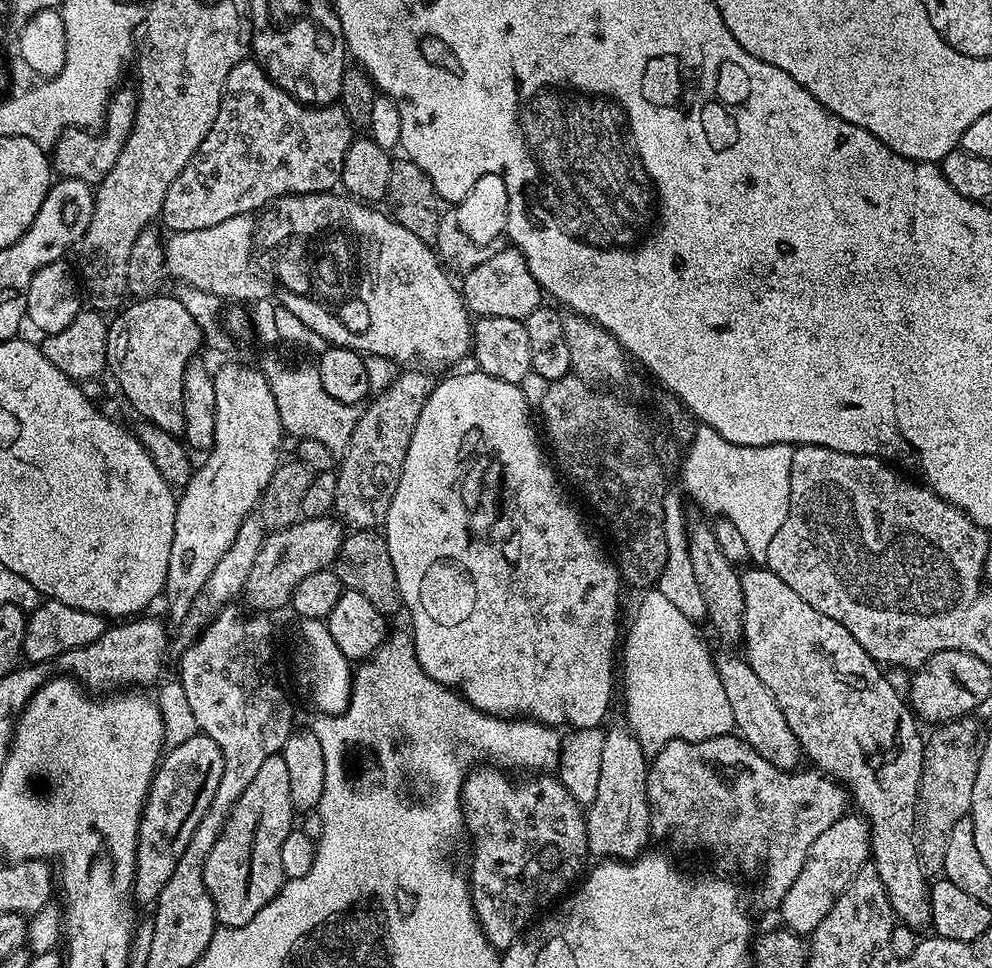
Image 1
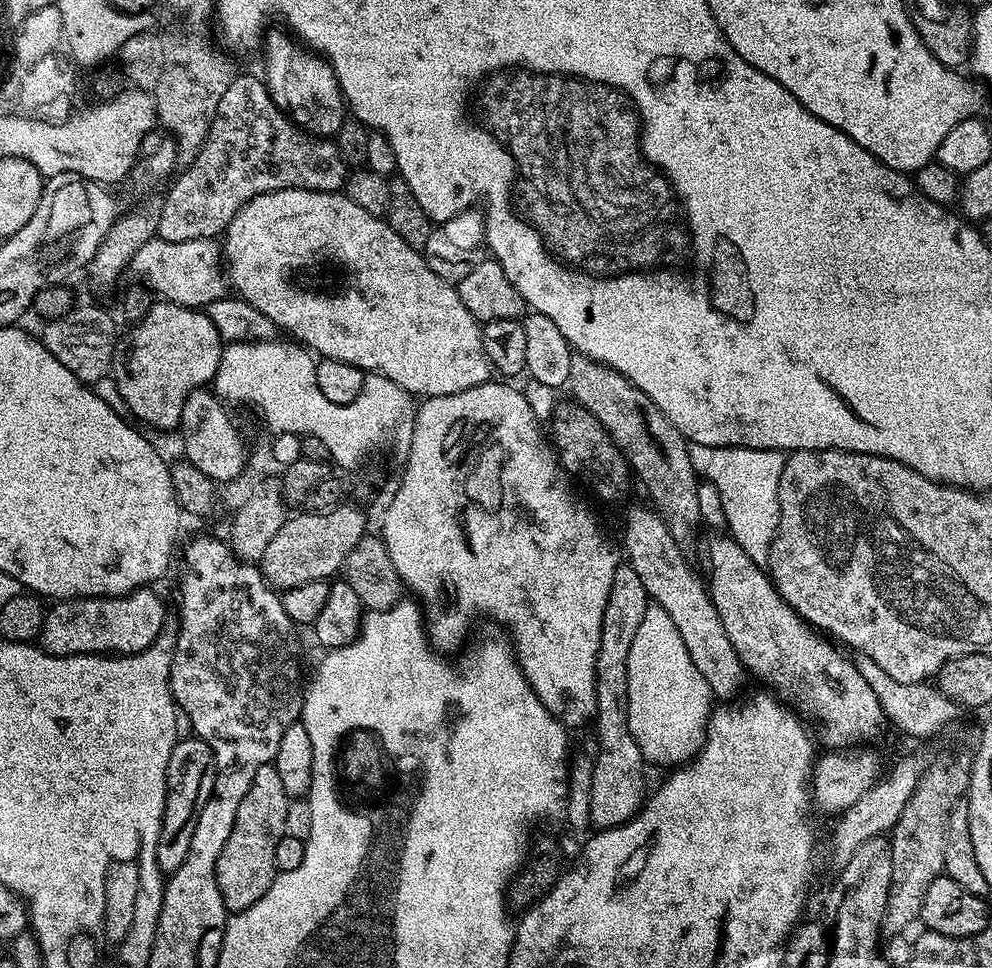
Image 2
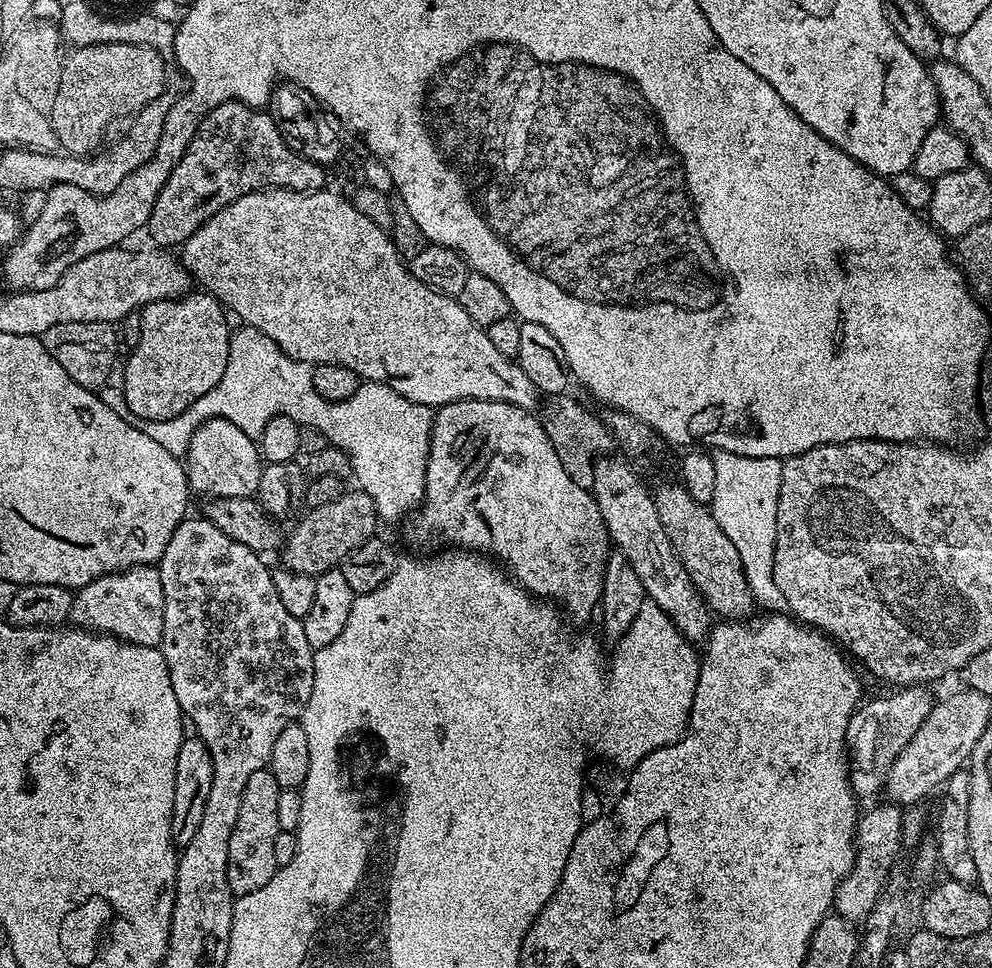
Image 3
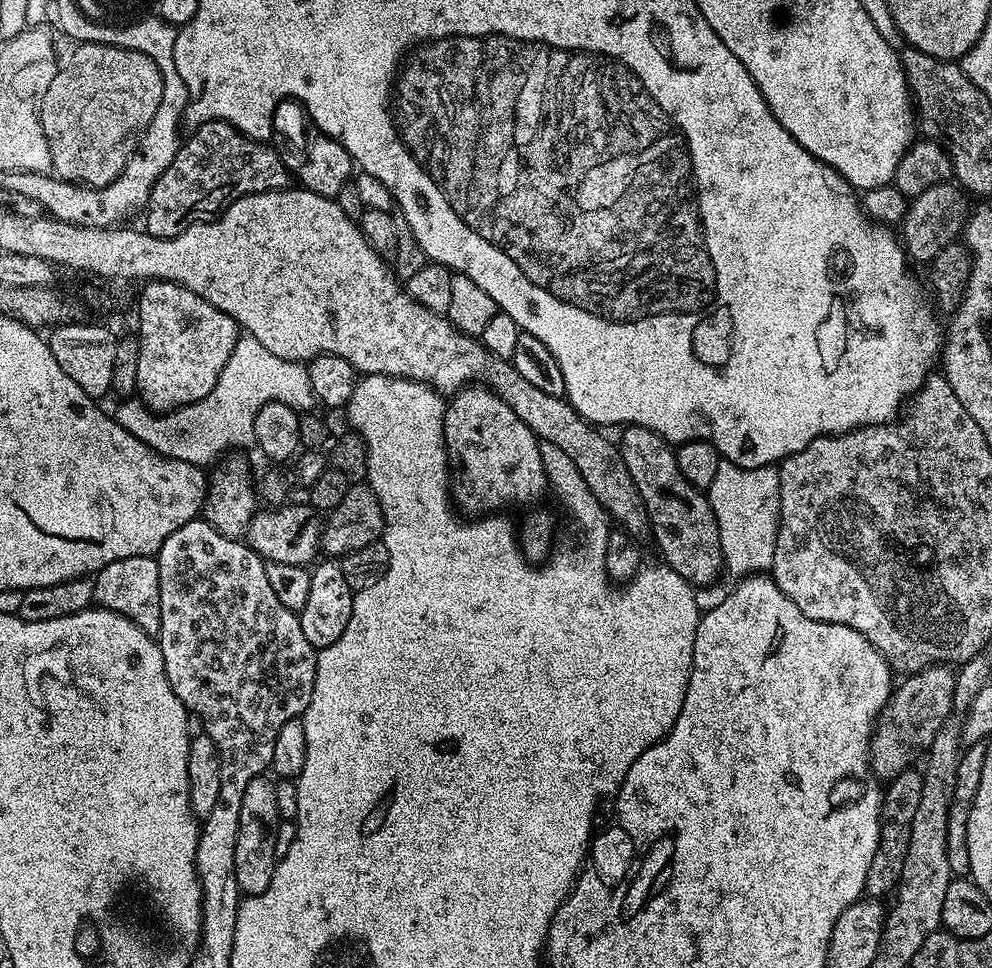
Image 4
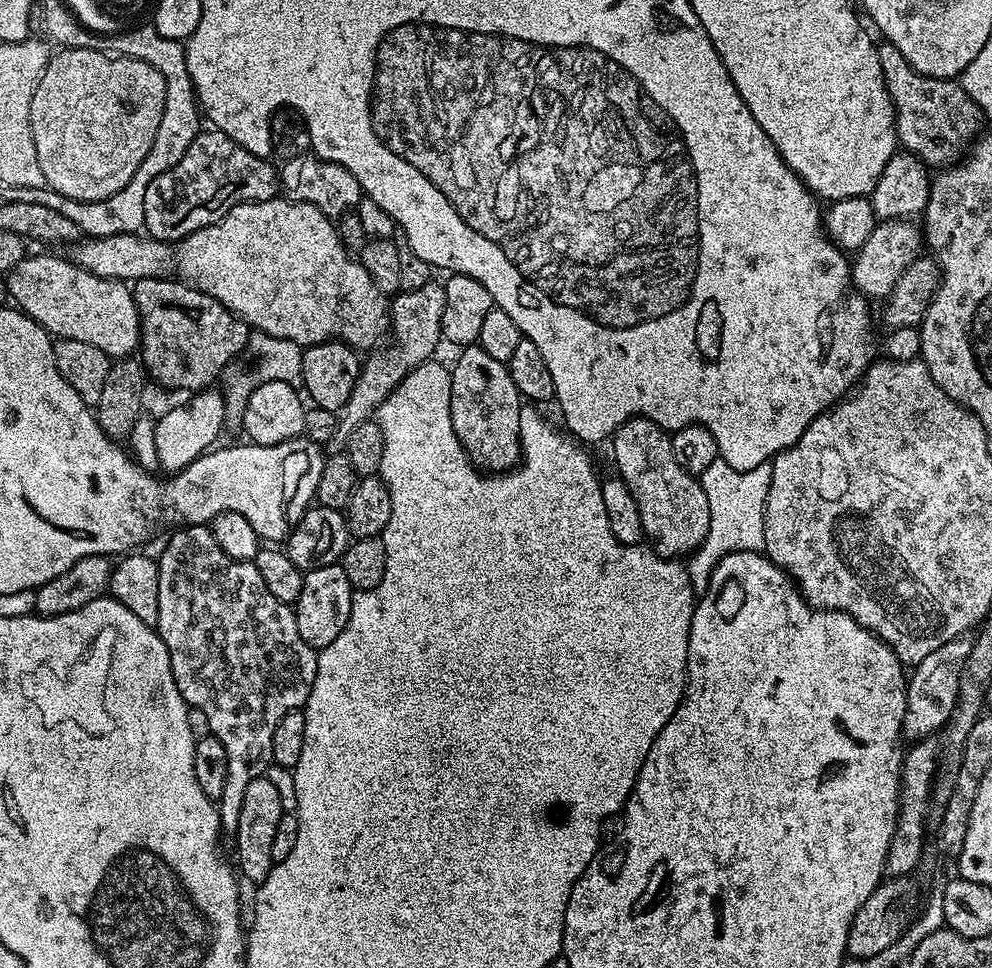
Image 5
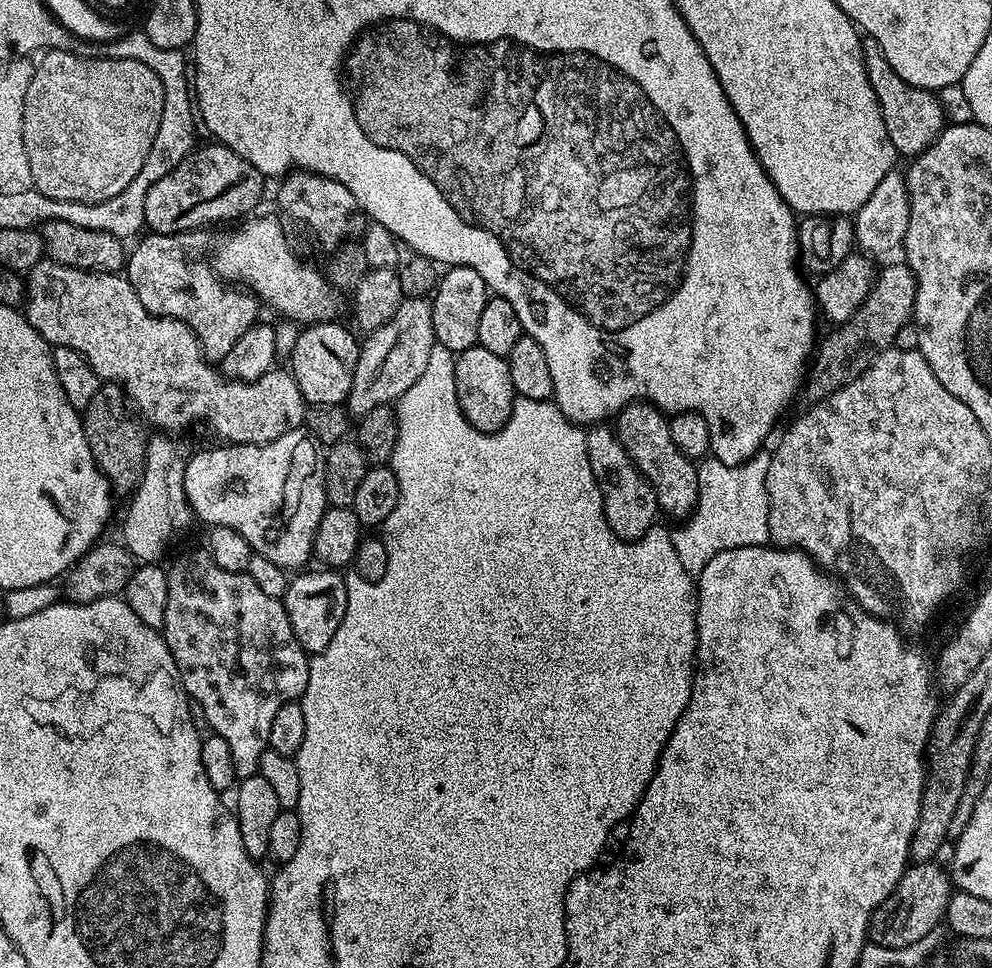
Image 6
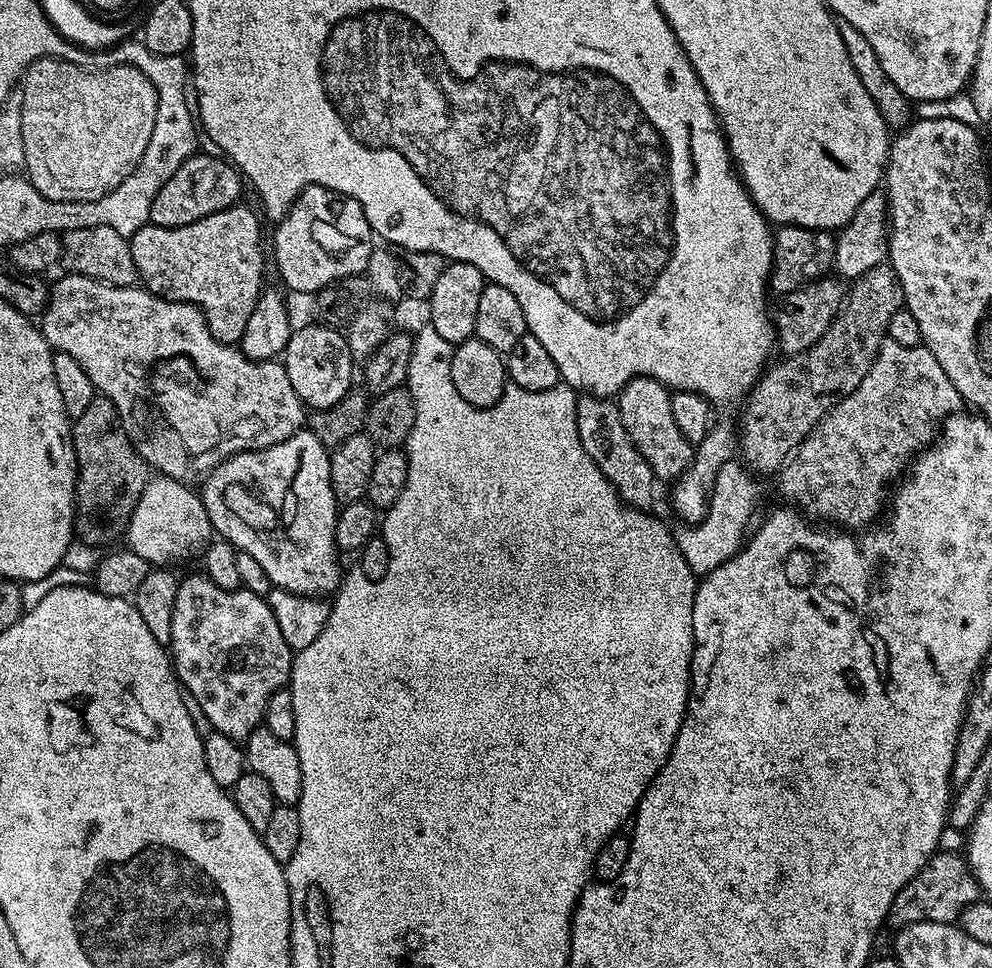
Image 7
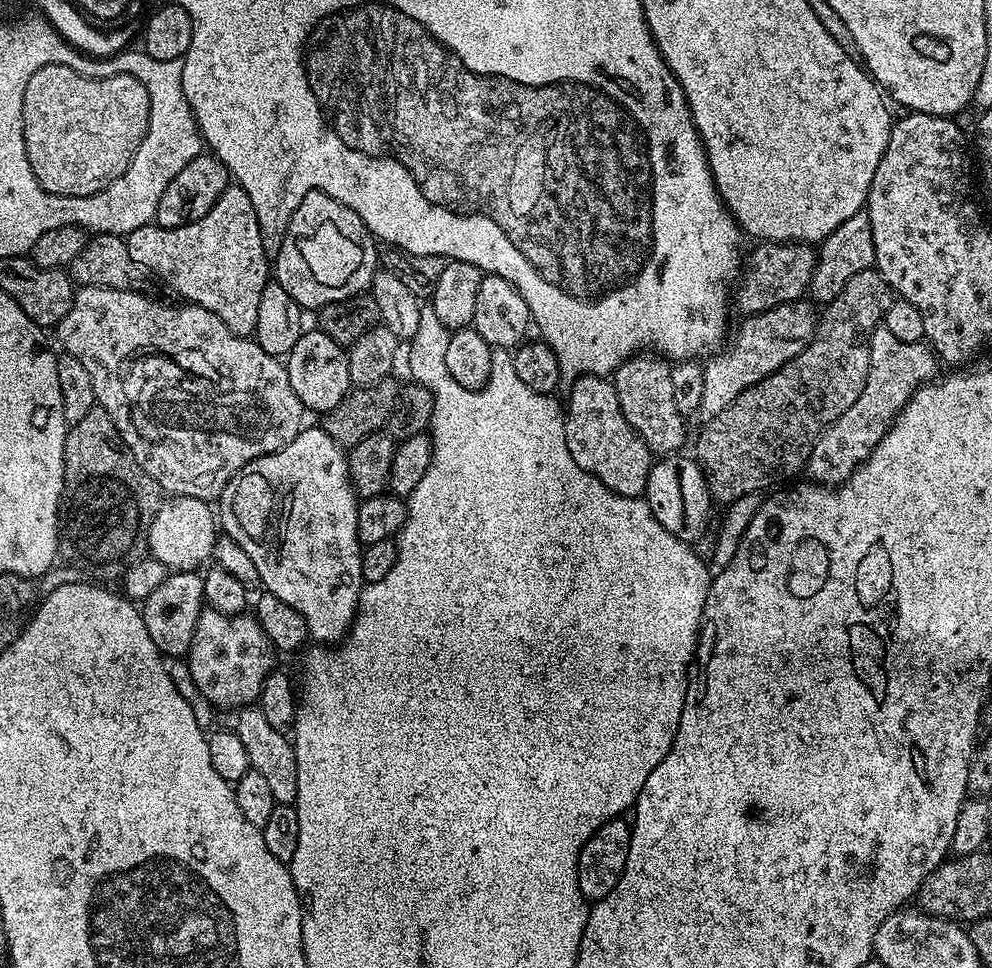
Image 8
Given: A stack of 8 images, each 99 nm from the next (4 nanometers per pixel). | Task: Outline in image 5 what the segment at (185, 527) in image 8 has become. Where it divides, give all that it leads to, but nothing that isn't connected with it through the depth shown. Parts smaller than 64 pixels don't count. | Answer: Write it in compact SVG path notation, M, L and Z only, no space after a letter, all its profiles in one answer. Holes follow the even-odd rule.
M216 388L201 389L193 393L184 404L174 407L153 423L155 430L153 455L157 465L171 474L179 472L210 447L213 447L224 424L227 423L223 393Z

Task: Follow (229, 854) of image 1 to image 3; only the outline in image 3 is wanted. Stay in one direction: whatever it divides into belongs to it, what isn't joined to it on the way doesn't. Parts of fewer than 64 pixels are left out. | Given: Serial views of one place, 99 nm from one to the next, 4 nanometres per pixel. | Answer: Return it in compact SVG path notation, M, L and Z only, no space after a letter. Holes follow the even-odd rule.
M267 768L257 770L255 774L250 774L250 778L246 782L246 791L242 794L242 807L238 809L238 822L234 822L234 834L230 834L230 858L228 859L228 881L230 882L230 890L233 897L245 896L246 894L254 894L254 890L262 890L262 886L266 886L270 882L270 878L274 878L278 867L274 858L274 842L281 832L278 826L278 794L280 793L278 782L274 778L274 774L269 772Z

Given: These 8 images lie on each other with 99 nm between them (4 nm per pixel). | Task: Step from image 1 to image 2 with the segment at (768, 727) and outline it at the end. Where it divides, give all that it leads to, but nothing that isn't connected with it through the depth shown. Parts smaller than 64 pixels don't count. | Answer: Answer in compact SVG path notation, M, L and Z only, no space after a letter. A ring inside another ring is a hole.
M648 506L629 510L624 520L624 548L628 551L627 563L638 573L638 578L642 578L649 601L666 610L674 626L678 626L678 634L682 634L682 642L686 642L686 654L690 654L690 662L698 666L698 674L706 678L713 697L732 698L728 696L734 695L744 684L746 669L734 646L730 646L730 638L726 638L722 618L718 618L718 610L705 581L696 577L695 570L684 557L687 556L685 549L674 542L659 512Z

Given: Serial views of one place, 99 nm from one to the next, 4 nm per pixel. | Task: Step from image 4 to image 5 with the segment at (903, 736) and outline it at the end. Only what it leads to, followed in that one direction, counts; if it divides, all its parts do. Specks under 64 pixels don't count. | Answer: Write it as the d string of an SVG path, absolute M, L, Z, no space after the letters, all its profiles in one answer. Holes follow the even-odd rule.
M961 638L946 642L946 646L938 646L927 658L922 658L908 676L908 693L906 694L906 714L902 721L902 736L905 741L915 742L935 737L950 718L954 706L958 702L958 686L960 675L966 666L966 658L970 658L972 640Z

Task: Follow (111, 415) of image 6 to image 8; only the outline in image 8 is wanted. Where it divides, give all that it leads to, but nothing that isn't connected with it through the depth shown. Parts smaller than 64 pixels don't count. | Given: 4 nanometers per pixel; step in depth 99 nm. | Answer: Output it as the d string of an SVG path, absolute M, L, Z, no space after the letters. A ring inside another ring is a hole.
M94 407L82 422L71 425L64 443L64 489L60 499L58 552L69 565L88 573L100 582L119 581L134 562L149 555L148 531L162 503L162 490L142 466L128 455L124 439L118 434L110 414L102 407Z

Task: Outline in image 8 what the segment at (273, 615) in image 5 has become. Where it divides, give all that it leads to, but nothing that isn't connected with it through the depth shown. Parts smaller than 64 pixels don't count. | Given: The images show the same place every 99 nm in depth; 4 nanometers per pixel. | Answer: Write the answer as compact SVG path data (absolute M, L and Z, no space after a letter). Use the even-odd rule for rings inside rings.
M205 607L198 618L194 638L188 647L186 663L194 682L214 709L239 710L259 701L262 682L277 667L278 653L266 638L255 615L227 616Z

